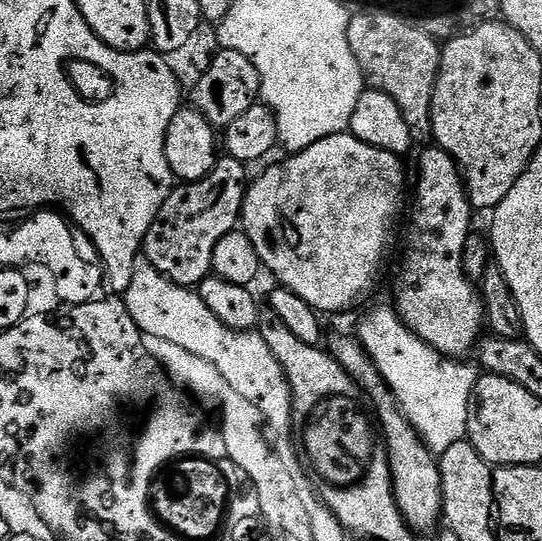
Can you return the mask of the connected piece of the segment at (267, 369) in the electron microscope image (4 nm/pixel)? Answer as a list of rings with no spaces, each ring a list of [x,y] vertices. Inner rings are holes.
[[[138,260],[137,266],[131,275],[131,287],[123,295],[123,300],[131,319],[144,333],[157,333],[157,337],[169,337],[169,341],[177,341],[177,345],[185,345],[185,349],[190,349],[192,353],[201,353],[201,357],[209,357],[209,361],[214,361],[217,369],[225,373],[225,378],[245,393],[249,397],[250,403],[257,408],[258,414],[267,415],[271,421],[275,422],[278,429],[289,429],[293,420],[293,401],[289,397],[289,380],[285,377],[283,367],[275,355],[271,355],[271,347],[263,343],[261,334],[256,331],[240,333],[234,329],[228,329],[223,322],[217,318],[215,311],[203,303],[200,292],[184,285],[176,285],[171,279],[167,279],[155,267],[151,267],[149,262]]]

